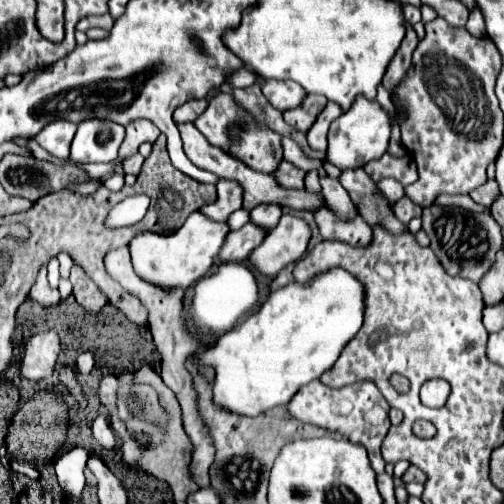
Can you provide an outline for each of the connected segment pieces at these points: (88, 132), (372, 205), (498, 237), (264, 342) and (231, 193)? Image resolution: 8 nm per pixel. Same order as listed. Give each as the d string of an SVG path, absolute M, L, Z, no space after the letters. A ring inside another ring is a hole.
M84 120L72 140L70 160L76 162L110 162L118 158L124 140L124 126L110 120Z
M362 168L344 170L340 174L340 184L346 188L352 202L360 208L360 214L368 224L382 224L392 234L400 234L404 230L404 224L394 218L388 202L384 200L384 196L380 196L376 184Z
M426 206L422 210L422 228L430 236L430 248L438 256L438 260L442 262L446 272L450 276L468 278L476 284L480 284L480 280L488 274L488 270L492 268L492 264L496 260L496 252L502 248L502 230L492 216L468 212L468 210L458 208L458 206Z
M332 268L328 272L312 276L312 280L300 284L290 282L288 286L270 292L268 300L258 312L250 314L248 320L234 326L230 332L222 334L218 342L198 356L200 366L216 368L214 382L214 402L220 408L244 416L258 416L260 412L286 406L292 396L308 382L330 370L344 346L358 334L364 322L364 284L344 268Z
M220 178L216 188L218 200L214 204L206 204L206 208L200 208L200 212L208 212L212 220L226 220L236 208L242 206L242 186L234 180Z

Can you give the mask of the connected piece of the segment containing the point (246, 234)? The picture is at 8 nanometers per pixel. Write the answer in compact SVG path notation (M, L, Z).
M248 222L246 226L242 226L236 232L228 234L228 240L224 242L224 248L220 248L220 256L216 258L216 264L222 262L244 262L250 252L262 244L264 236L268 234L268 230Z

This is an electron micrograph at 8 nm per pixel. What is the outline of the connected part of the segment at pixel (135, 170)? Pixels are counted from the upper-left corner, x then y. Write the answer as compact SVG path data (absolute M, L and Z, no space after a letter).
M136 153L123 161L123 170L125 174L137 176L140 171L145 158Z

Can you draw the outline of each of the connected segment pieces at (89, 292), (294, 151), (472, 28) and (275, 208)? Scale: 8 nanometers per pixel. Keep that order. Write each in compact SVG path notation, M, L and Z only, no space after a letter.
M78 264L72 266L70 280L72 280L72 284L74 284L72 294L76 296L78 304L84 306L88 312L96 314L96 312L100 312L100 308L108 302L106 296L100 292L100 288L98 288L98 286L90 280L90 276L82 270L82 266L78 266Z
M288 136L282 138L282 154L284 154L284 160L292 162L294 166L298 166L298 168L302 168L306 172L308 170L320 170L322 168L322 160L316 160L316 158L306 156L300 150L300 146L292 138L288 138Z
M478 4L470 10L470 18L468 18L468 24L466 24L468 32L472 32L474 36L486 36L486 24L484 24L484 16L478 8Z
M258 204L250 212L256 224L264 224L264 228L274 228L282 216L282 208L278 204Z

